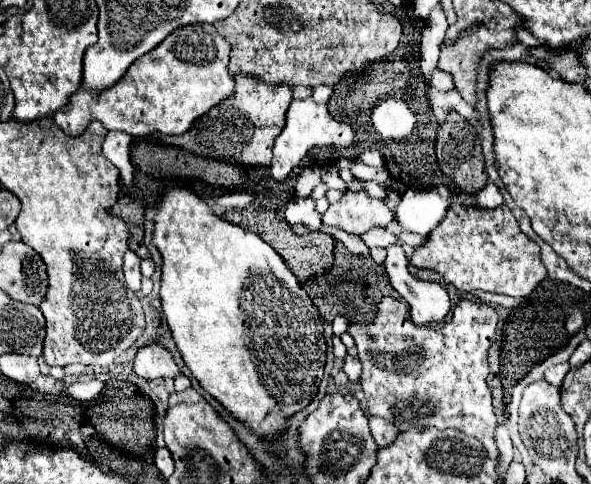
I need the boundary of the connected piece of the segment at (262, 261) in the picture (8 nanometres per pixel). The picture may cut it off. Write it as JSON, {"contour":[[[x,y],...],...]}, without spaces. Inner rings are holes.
{"contour":[[[166,189],[160,195],[152,243],[162,255],[162,311],[186,367],[236,419],[260,435],[278,433],[286,417],[314,399],[326,363],[324,319],[298,277],[270,243],[218,217],[192,189]]]}

